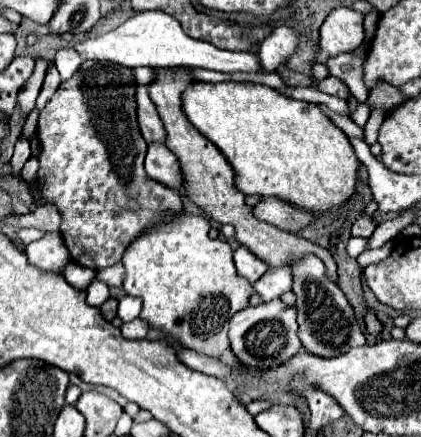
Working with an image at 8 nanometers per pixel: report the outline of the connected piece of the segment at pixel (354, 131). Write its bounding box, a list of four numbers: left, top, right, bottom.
[317,104,363,138]

